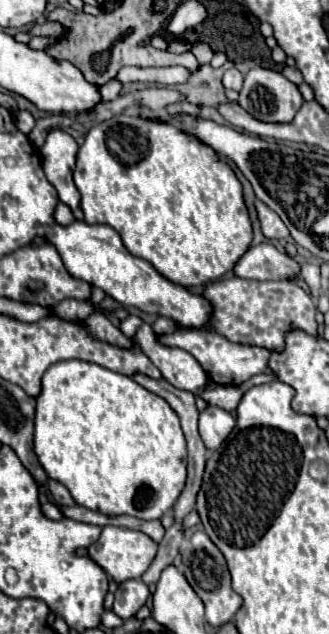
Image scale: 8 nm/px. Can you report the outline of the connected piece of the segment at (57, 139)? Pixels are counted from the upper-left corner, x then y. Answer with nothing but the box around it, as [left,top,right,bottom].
[40,129,80,211]

